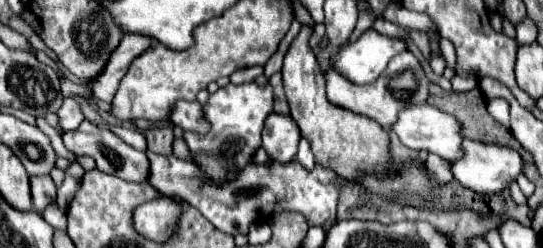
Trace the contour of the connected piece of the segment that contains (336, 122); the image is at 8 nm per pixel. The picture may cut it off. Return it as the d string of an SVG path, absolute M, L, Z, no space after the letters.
M303 26L285 56L281 72L291 118L301 128L303 138L311 144L315 164L333 170L351 184L363 182L363 178L369 174L377 178L391 178L399 170L399 166L393 162L389 152L389 132L365 116L333 106L325 98L325 74L319 70L317 58L309 48L309 38L311 28Z

